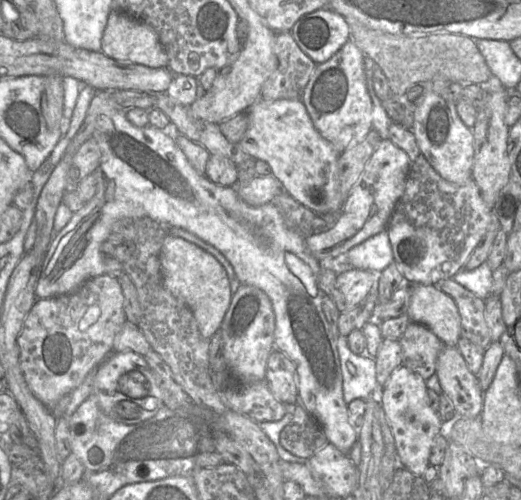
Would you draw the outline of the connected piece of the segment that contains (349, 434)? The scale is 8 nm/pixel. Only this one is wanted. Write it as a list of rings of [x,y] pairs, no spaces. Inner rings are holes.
[[[121,109],[99,117],[93,137],[101,151],[97,192],[83,208],[73,213],[68,224],[60,232],[54,234],[45,252],[43,269],[35,285],[36,298],[70,294],[89,279],[104,275],[105,265],[100,248],[112,233],[113,224],[120,219],[149,217],[167,227],[186,230],[219,250],[232,265],[235,277],[241,284],[257,287],[269,297],[275,316],[274,345],[295,364],[298,404],[302,404],[319,422],[328,442],[342,453],[348,454],[358,440],[358,435],[349,423],[348,407],[344,401],[338,336],[332,330],[322,308],[325,294],[319,290],[319,294],[312,297],[287,265],[287,257],[297,257],[311,268],[316,277],[319,275],[322,267],[319,260],[309,252],[305,237],[286,225],[273,203],[250,206],[238,196],[236,186],[217,185],[206,175],[198,173],[177,146],[170,131],[162,131],[149,124],[136,127],[126,118],[125,110]]]

